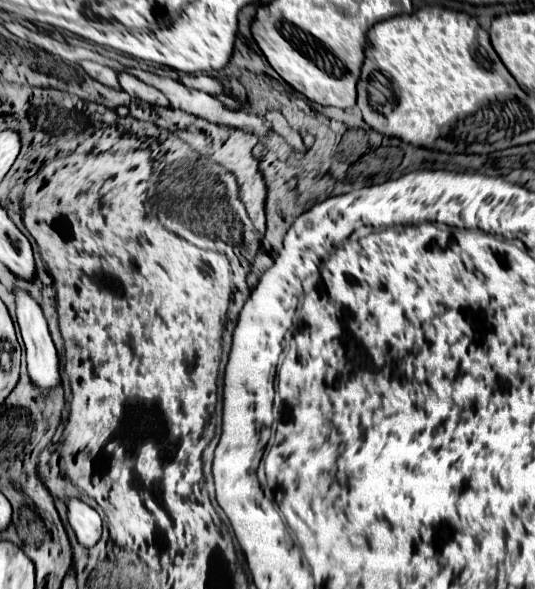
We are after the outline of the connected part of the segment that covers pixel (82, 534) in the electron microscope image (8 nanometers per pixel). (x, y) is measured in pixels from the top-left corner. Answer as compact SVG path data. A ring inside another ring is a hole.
M68 498L68 522L82 546L94 546L102 534L100 514L80 498Z

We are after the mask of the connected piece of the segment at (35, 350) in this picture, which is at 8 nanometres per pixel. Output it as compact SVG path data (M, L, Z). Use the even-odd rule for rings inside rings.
M18 290L16 314L18 314L20 332L26 344L30 380L34 380L36 388L42 388L44 392L50 392L52 388L62 386L58 352L50 338L42 308L26 292Z

